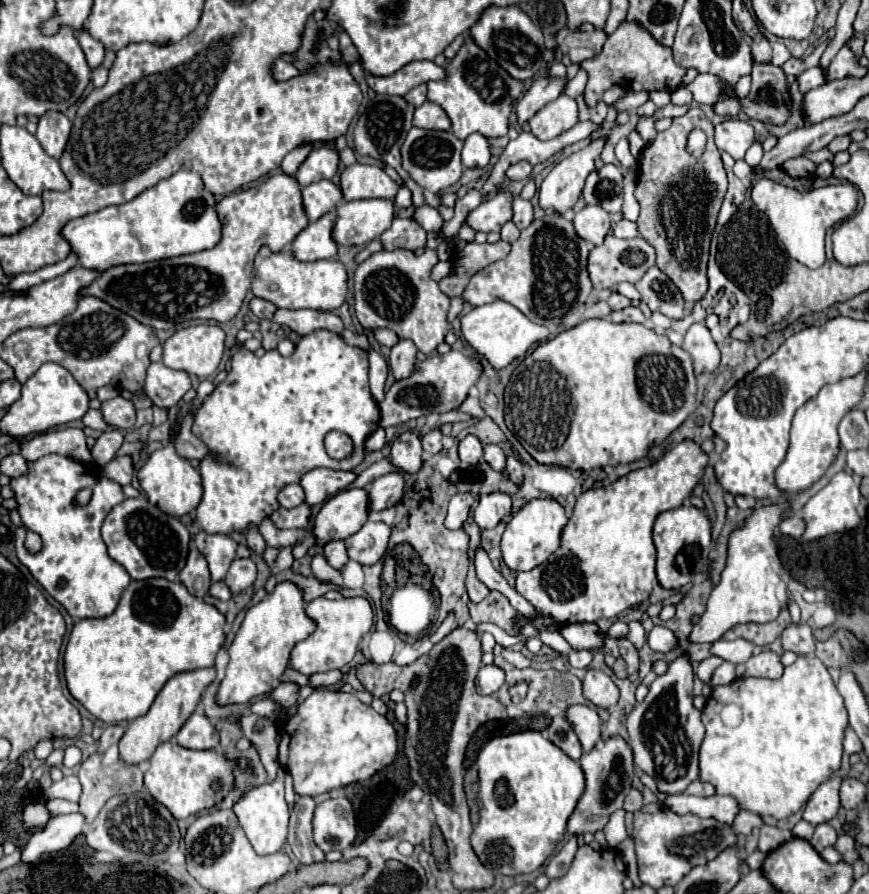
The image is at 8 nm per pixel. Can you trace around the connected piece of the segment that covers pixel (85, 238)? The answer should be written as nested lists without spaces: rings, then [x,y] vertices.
[[[179,169],[171,177],[161,179],[157,185],[145,189],[135,199],[123,205],[111,205],[97,213],[69,221],[61,229],[61,235],[67,239],[67,243],[71,245],[71,253],[79,257],[79,263],[85,269],[105,271],[109,267],[123,265],[123,263],[147,263],[147,261],[159,261],[159,259],[169,259],[169,257],[179,257],[179,255],[211,249],[221,239],[221,223],[215,211],[215,199],[203,187],[201,177],[195,171]]]

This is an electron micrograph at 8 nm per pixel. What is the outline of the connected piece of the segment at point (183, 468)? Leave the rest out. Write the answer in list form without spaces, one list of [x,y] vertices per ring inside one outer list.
[[[209,379],[201,381],[201,385],[197,387],[197,395],[195,395],[195,399],[193,399],[191,403],[185,403],[185,405],[181,407],[179,415],[175,417],[175,421],[171,423],[169,443],[167,443],[167,447],[157,449],[157,451],[147,459],[147,463],[139,469],[139,473],[137,473],[139,483],[141,483],[141,489],[145,491],[149,503],[153,503],[155,507],[161,507],[161,511],[169,511],[169,515],[177,515],[177,517],[181,517],[181,515],[189,513],[191,509],[195,509],[195,507],[199,505],[199,501],[201,501],[203,487],[201,487],[199,471],[197,471],[197,469],[195,469],[185,457],[181,457],[181,455],[175,451],[175,435],[179,433],[179,425],[181,425],[183,417],[187,417],[189,413],[195,413],[195,411],[201,407],[201,403],[211,395],[213,389],[215,389],[215,385],[213,385]]]

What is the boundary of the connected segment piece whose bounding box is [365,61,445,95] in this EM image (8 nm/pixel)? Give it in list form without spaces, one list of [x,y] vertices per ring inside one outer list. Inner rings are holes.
[[[411,61],[403,69],[395,71],[393,75],[379,77],[365,71],[365,81],[375,93],[383,95],[405,95],[409,89],[427,83],[437,81],[445,77],[445,69],[435,65],[433,61]]]

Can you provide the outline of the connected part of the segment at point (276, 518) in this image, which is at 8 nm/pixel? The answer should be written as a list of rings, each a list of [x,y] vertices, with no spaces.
[[[303,501],[295,509],[279,507],[277,511],[271,513],[273,523],[277,523],[277,527],[281,529],[305,529],[309,523],[309,517],[311,517],[311,505],[307,501]]]

